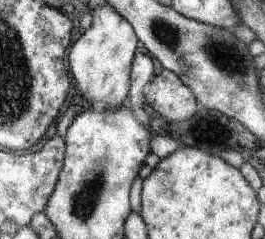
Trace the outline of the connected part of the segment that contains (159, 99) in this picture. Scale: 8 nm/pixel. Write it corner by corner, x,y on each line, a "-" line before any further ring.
165,69
147,83
144,95
145,103
167,122
181,122
197,112
196,93
177,73

